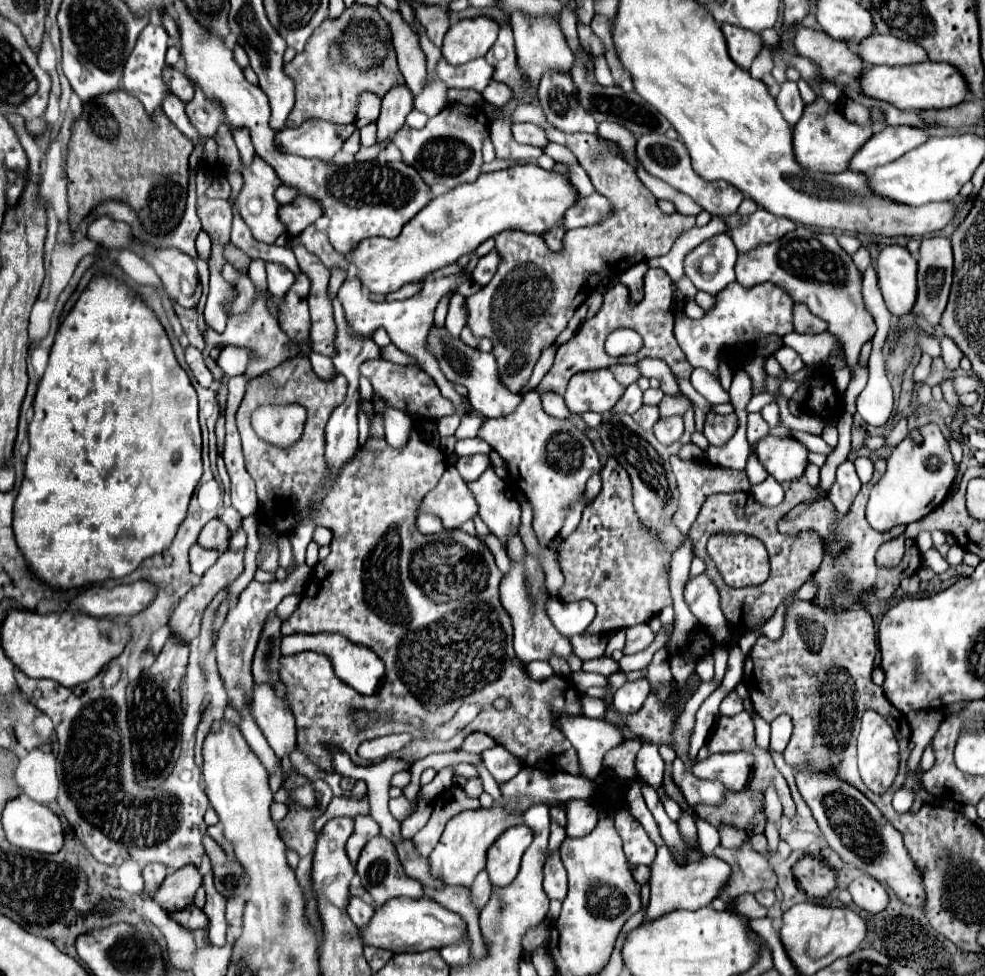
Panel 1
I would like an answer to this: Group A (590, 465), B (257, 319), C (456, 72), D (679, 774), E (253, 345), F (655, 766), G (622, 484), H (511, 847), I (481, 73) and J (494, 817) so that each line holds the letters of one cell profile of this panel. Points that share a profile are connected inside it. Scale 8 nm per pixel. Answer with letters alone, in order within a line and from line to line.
A
B E
C I
D
F
G
H
J

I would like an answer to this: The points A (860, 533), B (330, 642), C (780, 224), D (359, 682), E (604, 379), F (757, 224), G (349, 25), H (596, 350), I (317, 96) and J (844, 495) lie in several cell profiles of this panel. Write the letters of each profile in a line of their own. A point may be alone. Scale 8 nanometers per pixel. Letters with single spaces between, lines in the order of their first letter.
A
B D
C F
E
G I
H
J

